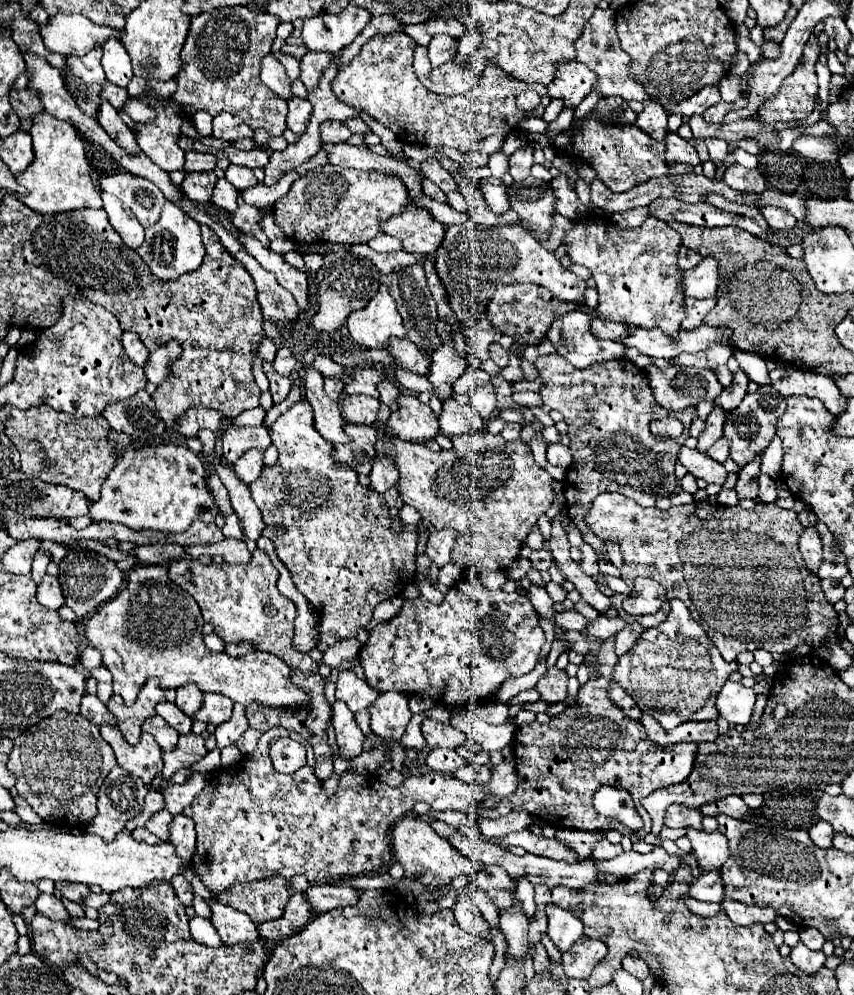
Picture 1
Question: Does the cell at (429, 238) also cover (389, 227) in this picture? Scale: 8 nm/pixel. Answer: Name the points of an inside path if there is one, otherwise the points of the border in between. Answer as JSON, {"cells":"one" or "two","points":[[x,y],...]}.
{"cells":"one","points":[[418,230]]}

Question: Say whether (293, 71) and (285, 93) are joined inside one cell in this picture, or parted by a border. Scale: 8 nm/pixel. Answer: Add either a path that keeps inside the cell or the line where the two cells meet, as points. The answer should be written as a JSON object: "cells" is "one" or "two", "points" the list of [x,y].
{"cells":"two","points":[[271,54],[282,63],[288,77],[293,80]]}

